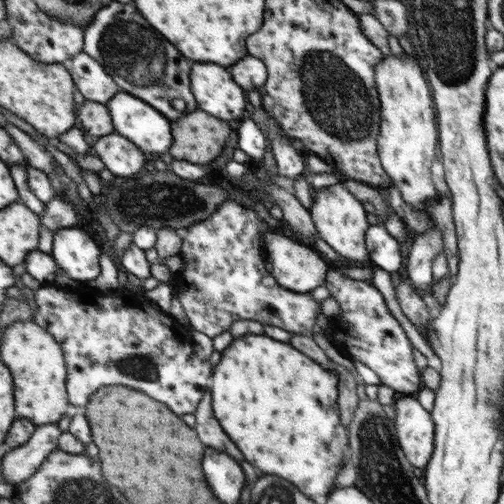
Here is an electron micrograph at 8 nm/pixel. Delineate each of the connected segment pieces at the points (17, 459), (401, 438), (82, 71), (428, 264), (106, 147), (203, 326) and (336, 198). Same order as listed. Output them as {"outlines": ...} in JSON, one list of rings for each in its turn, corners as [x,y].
{"outlines":[[[[57,423],[38,425],[26,444],[3,454],[2,479],[13,486],[29,481],[46,457],[60,445],[63,432]]],[[[410,395],[395,400],[396,438],[407,463],[424,470],[434,451],[435,424],[417,398]]],[[[84,51],[71,61],[75,83],[85,100],[106,104],[120,90],[100,63]]],[[[436,224],[423,234],[414,235],[408,262],[406,262],[406,274],[417,292],[429,292],[434,281],[432,279],[433,260],[438,252],[444,250],[443,235]]],[[[117,132],[97,137],[91,140],[91,145],[93,154],[104,162],[117,179],[139,174],[146,164],[140,148]]],[[[224,200],[214,215],[204,218],[185,231],[183,231],[183,243],[178,256],[185,264],[184,282],[187,284],[186,291],[182,292],[174,286],[174,296],[182,303],[189,318],[189,324],[194,331],[202,332],[209,338],[230,330],[232,324],[240,318],[252,318],[260,324],[272,324],[288,332],[298,332],[302,335],[311,335],[316,330],[316,317],[321,311],[321,302],[318,303],[309,295],[300,294],[296,291],[285,289],[277,283],[276,279],[265,268],[267,255],[261,243],[262,227],[256,209],[249,209],[234,200]]],[[[342,182],[324,189],[313,190],[313,204],[309,212],[314,227],[320,235],[319,238],[327,242],[344,261],[359,262],[364,265],[369,263],[369,254],[365,247],[365,235],[370,227],[367,212],[362,202],[359,202]]]]}

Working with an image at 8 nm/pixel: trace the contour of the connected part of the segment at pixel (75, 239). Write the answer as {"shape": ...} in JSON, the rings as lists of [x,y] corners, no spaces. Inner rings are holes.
{"shape":[[[76,227],[54,233],[51,256],[60,269],[80,283],[94,280],[100,274],[100,248],[86,232]]]}

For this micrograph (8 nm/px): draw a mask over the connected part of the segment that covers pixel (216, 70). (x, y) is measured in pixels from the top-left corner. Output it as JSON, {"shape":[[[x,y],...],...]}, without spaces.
{"shape":[[[194,62],[194,94],[198,94],[198,106],[208,114],[222,120],[236,120],[246,110],[246,92],[240,88],[230,72],[212,62]]]}

